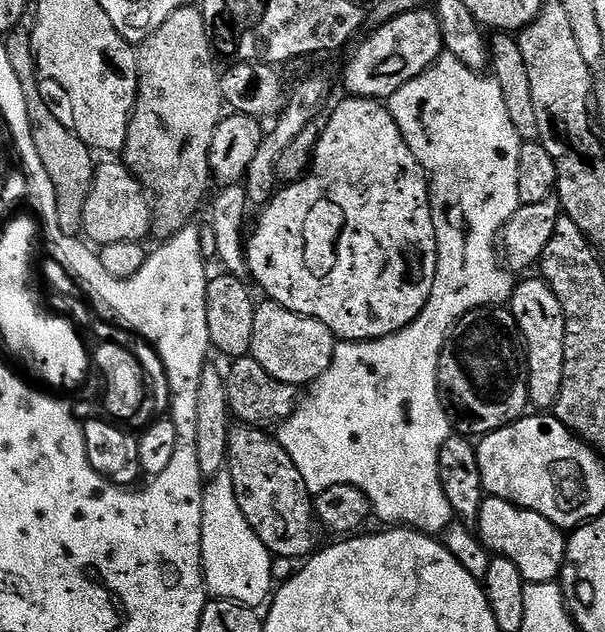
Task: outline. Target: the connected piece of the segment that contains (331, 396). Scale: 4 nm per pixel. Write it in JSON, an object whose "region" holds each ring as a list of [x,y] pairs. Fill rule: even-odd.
{"region":[[[443,52],[435,65],[425,69],[416,79],[404,83],[404,87],[400,87],[400,91],[396,91],[388,99],[388,108],[392,119],[396,119],[400,127],[400,135],[404,135],[404,143],[408,143],[412,155],[416,155],[430,183],[430,210],[432,211],[432,223],[436,227],[436,243],[438,244],[436,279],[432,283],[432,295],[428,295],[428,303],[424,311],[420,311],[420,315],[408,327],[382,337],[379,341],[343,341],[335,344],[334,362],[328,367],[328,371],[324,371],[324,375],[320,375],[318,380],[309,386],[307,393],[310,394],[307,397],[305,394],[301,398],[297,411],[285,421],[284,444],[290,456],[290,464],[297,467],[300,475],[304,475],[304,483],[312,495],[328,491],[328,487],[351,485],[365,491],[366,496],[370,498],[373,516],[386,521],[382,523],[387,526],[402,526],[414,529],[417,533],[442,535],[438,533],[444,532],[450,524],[455,524],[456,518],[452,511],[452,503],[448,503],[448,495],[444,495],[438,466],[440,447],[444,447],[444,443],[452,435],[450,420],[444,411],[442,402],[438,400],[438,360],[444,343],[450,337],[450,330],[454,328],[454,324],[459,319],[474,309],[505,306],[511,295],[514,294],[515,274],[500,264],[500,253],[496,248],[496,242],[499,240],[503,227],[508,223],[508,219],[516,215],[520,205],[520,187],[516,187],[516,175],[520,175],[520,151],[524,142],[516,131],[516,127],[512,127],[512,119],[508,119],[508,107],[504,107],[504,95],[500,95],[500,83],[496,83],[493,76],[483,75],[479,70],[470,69],[464,63],[460,63],[460,59],[456,59],[451,53]]]}

